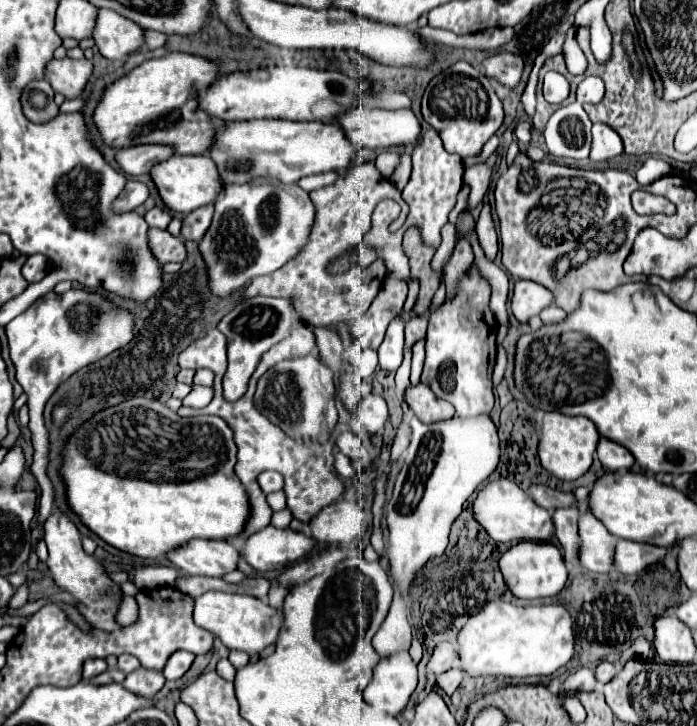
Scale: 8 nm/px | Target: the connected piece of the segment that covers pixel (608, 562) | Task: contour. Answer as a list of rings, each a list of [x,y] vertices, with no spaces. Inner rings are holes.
[[[580,514],[580,564],[592,572],[612,572],[612,550],[616,550],[616,538],[608,534],[606,526],[592,514]]]

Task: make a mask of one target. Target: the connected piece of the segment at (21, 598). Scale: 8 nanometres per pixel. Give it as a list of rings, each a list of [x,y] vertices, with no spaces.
[[[26,582],[15,592],[8,605],[10,609],[18,609],[27,602],[29,585],[30,582]]]

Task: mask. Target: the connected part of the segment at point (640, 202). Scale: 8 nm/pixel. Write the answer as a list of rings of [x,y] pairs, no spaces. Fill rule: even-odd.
[[[644,190],[632,192],[632,206],[638,214],[674,214],[676,206],[664,196],[656,196]]]

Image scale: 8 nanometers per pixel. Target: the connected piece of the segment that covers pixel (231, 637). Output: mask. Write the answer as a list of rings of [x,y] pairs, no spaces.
[[[206,592],[196,598],[194,622],[200,628],[206,628],[212,634],[216,634],[230,650],[242,650],[252,656],[252,654],[260,654],[264,648],[278,642],[284,624],[284,612],[262,602],[260,598],[252,598],[246,594]]]

